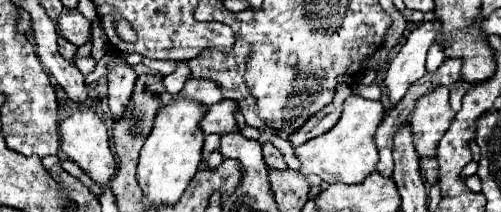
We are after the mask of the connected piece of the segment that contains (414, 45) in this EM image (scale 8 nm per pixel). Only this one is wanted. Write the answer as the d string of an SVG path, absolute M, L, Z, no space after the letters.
M424 21L412 29L404 47L390 63L386 73L386 87L390 91L392 107L406 95L408 87L426 73L426 53L440 33L440 21Z

